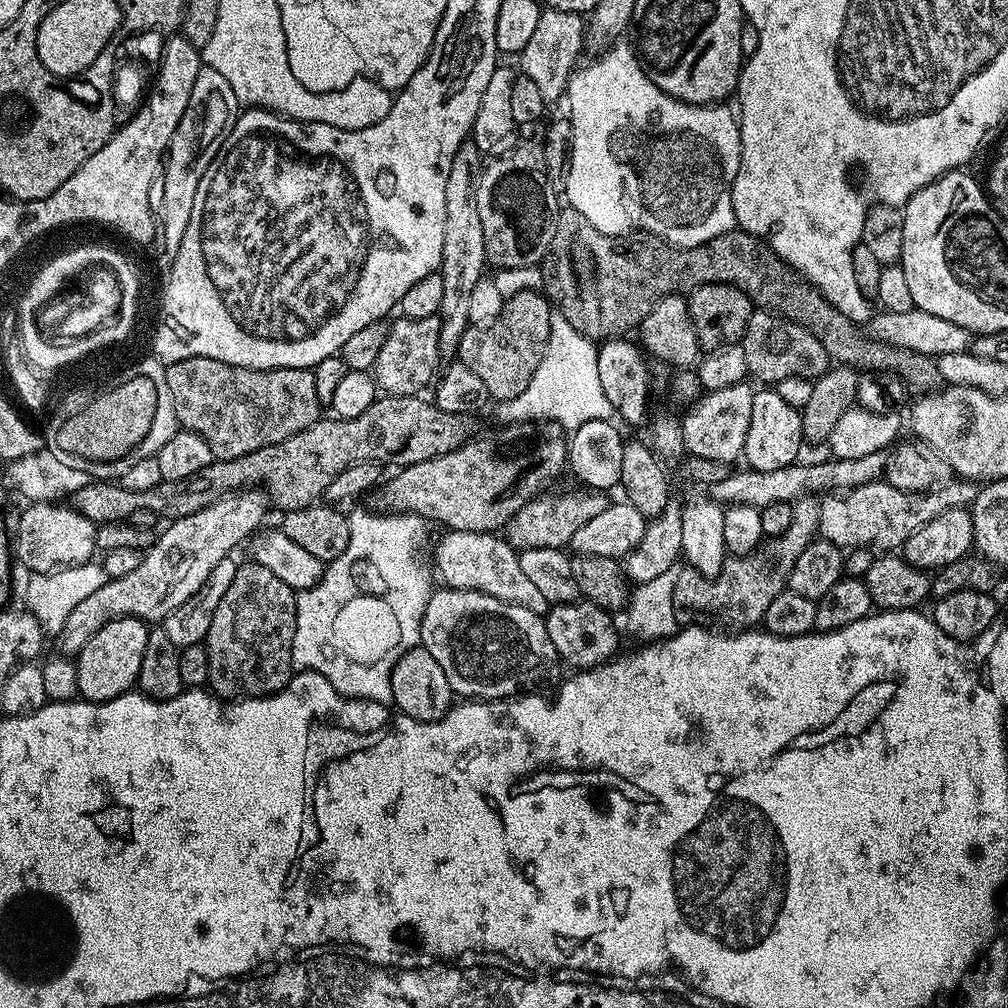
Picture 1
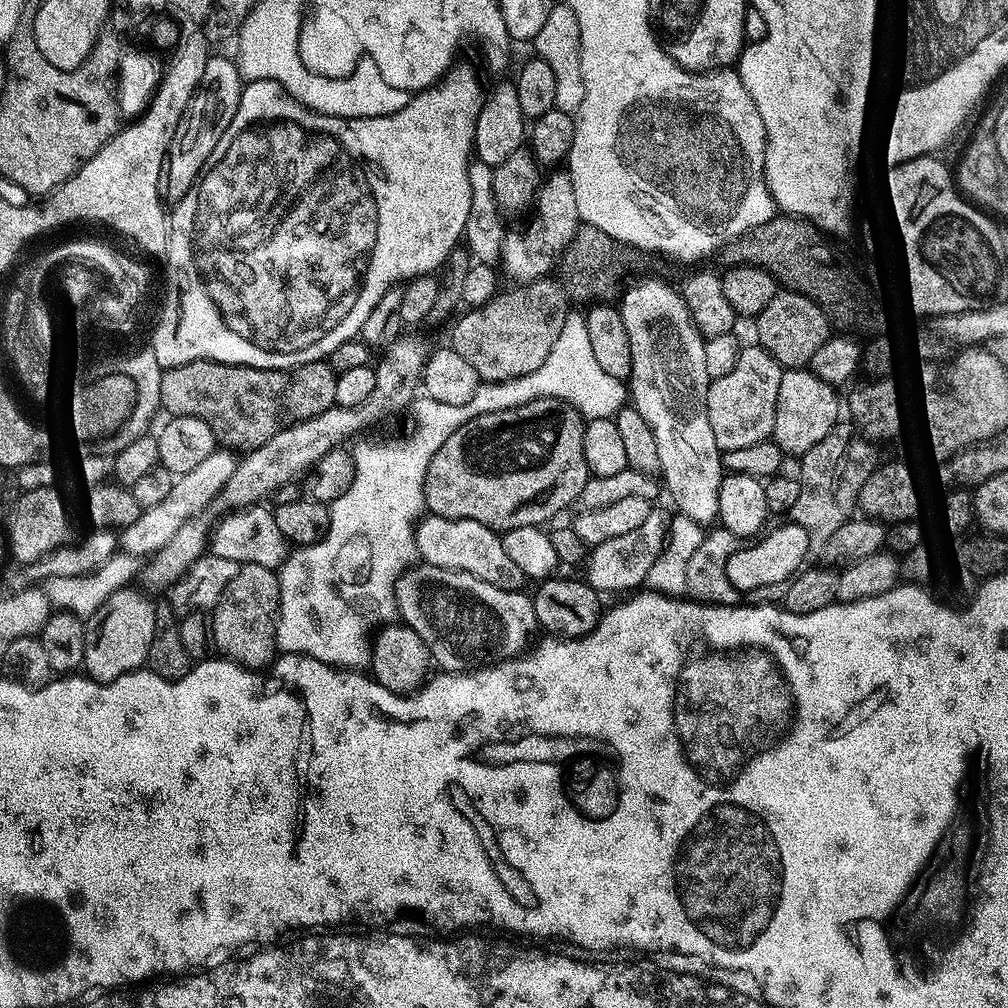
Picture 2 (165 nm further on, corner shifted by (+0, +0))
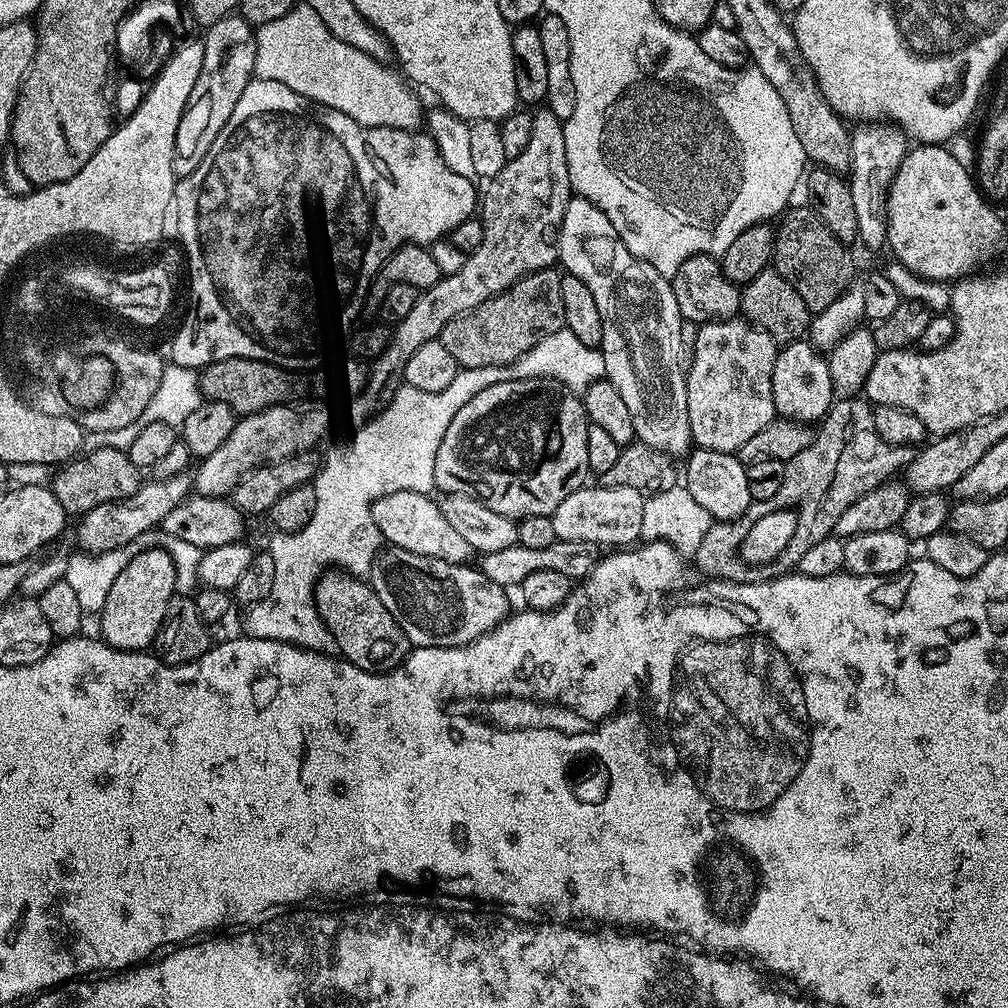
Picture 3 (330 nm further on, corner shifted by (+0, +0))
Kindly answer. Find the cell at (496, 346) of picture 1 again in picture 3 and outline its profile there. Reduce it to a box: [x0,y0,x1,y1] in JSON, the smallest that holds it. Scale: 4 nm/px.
[439,267,564,368]

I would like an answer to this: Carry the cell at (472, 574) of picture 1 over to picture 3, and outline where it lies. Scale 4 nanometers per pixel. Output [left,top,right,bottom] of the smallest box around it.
[370,492,474,564]

